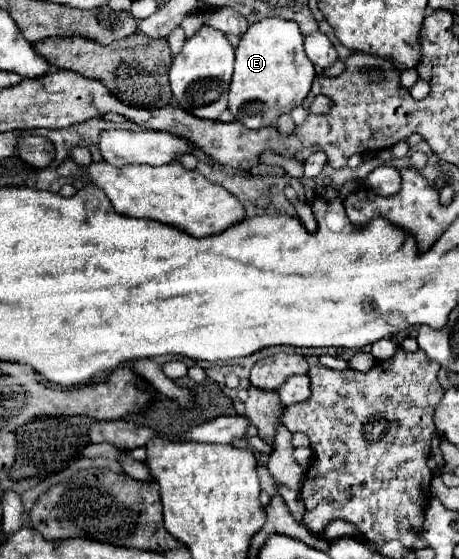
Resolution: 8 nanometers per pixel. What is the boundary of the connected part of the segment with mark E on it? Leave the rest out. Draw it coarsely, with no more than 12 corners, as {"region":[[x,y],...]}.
{"region":[[263,18],[235,50],[229,110],[289,114],[315,68],[295,22]]}

